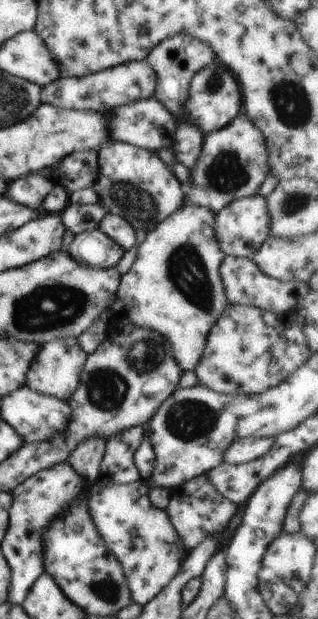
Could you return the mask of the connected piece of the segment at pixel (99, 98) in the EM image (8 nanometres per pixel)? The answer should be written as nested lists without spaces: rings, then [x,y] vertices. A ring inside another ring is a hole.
[[[136,60],[100,71],[88,77],[66,77],[42,89],[42,103],[50,103],[60,109],[86,109],[86,111],[106,111],[116,103],[128,104],[136,99],[151,98],[157,86],[156,72],[146,60]],[[108,105],[108,107],[106,107]]]

